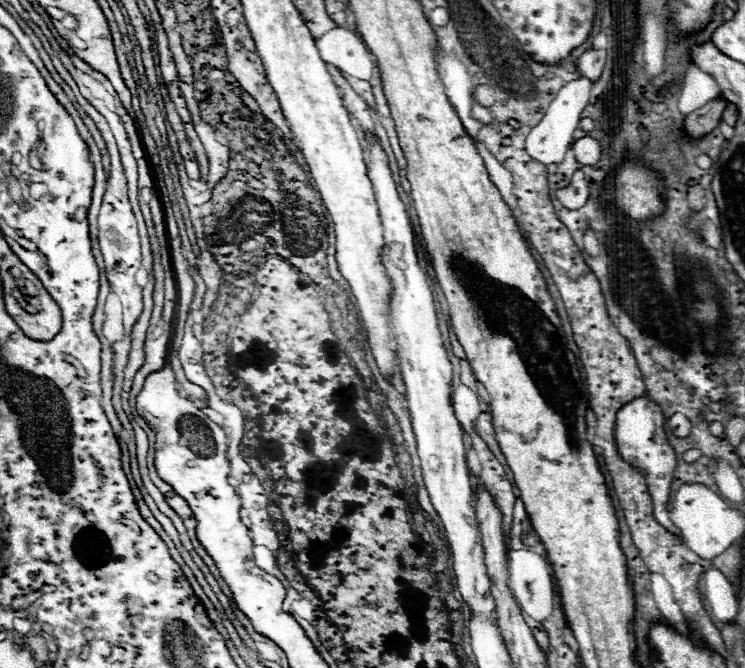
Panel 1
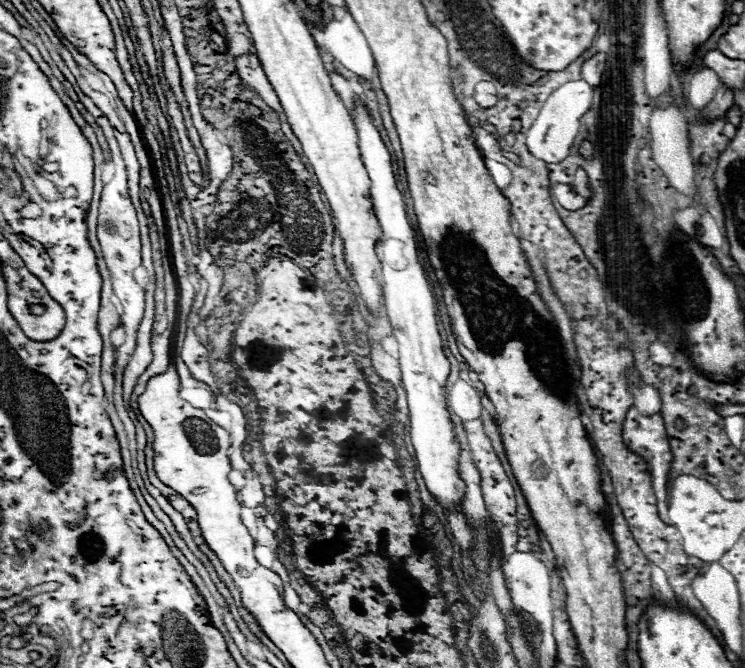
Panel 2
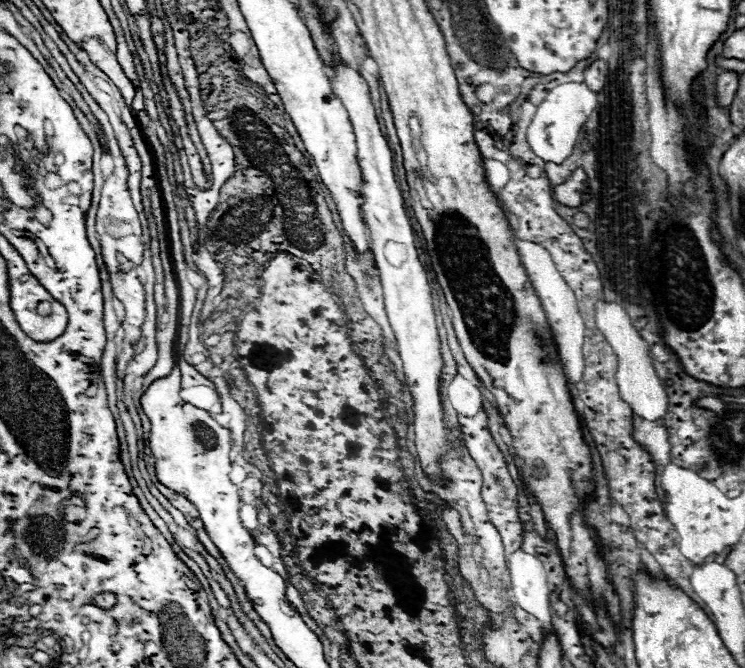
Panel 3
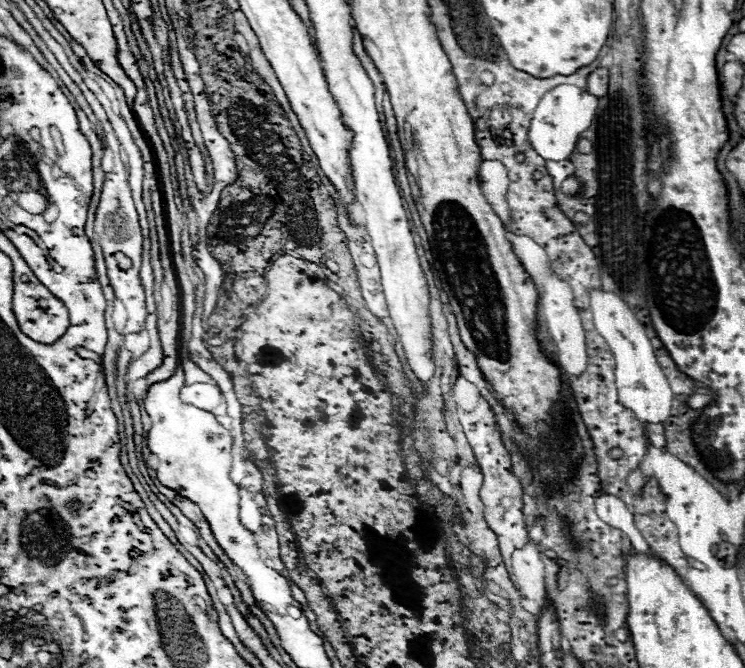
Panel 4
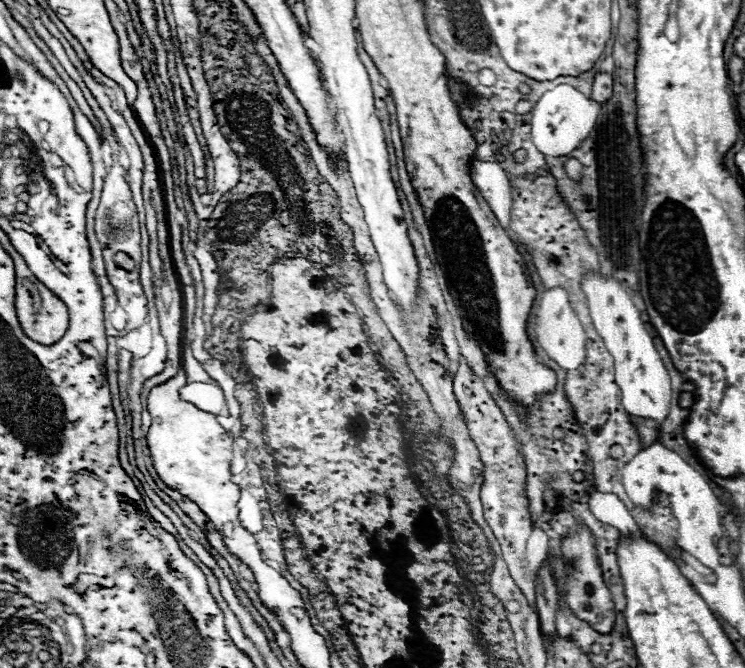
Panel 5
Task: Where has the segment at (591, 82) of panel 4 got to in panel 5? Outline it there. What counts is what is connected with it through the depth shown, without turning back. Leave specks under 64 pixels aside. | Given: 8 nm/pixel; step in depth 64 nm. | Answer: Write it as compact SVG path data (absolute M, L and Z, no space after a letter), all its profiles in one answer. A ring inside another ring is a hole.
M598 74L592 84L592 100L596 100L598 104L604 104L604 100L612 98L612 88L614 88L612 76Z

